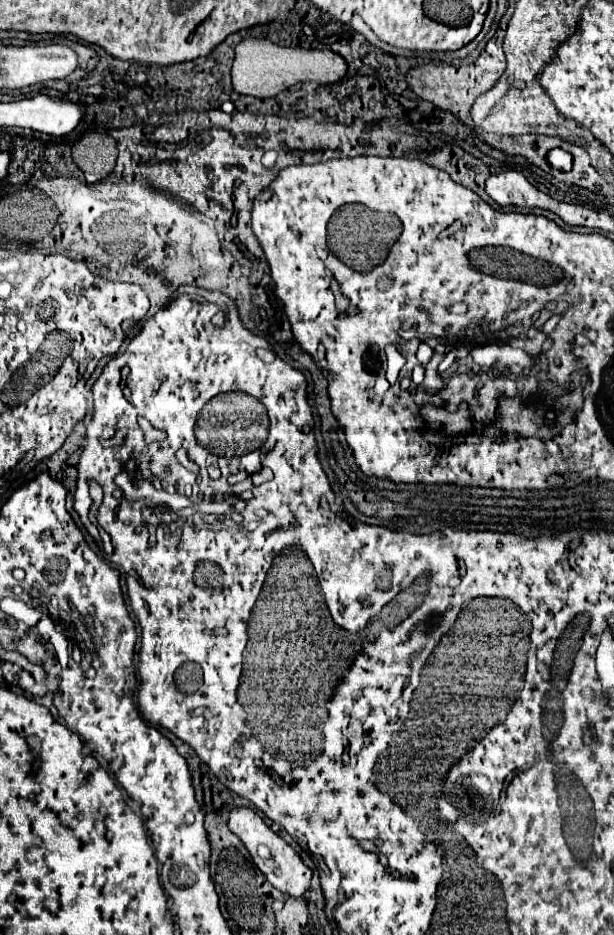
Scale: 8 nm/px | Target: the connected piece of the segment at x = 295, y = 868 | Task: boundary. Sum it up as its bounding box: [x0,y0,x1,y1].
[229,807,311,897]

